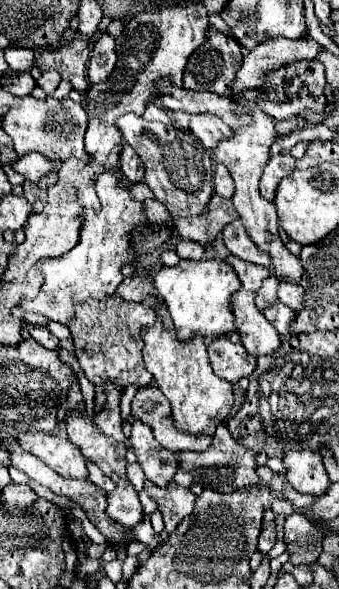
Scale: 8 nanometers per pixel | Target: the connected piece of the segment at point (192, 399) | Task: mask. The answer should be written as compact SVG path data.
M158 298L156 322L142 332L142 340L144 340L144 350L142 350L144 364L148 372L152 372L160 392L172 404L172 416L176 426L190 434L198 434L198 432L214 434L216 426L230 414L234 396L230 382L214 374L212 364L208 360L204 338L194 336L186 342L180 342L172 326L168 306L162 298Z

